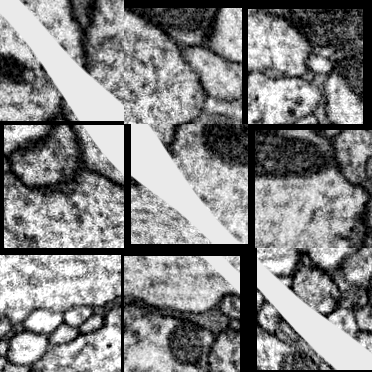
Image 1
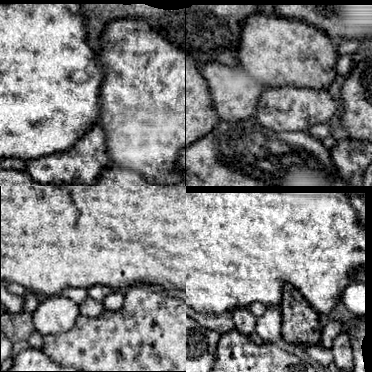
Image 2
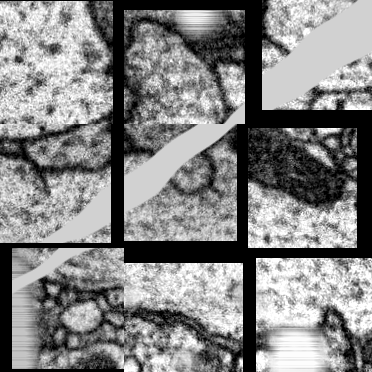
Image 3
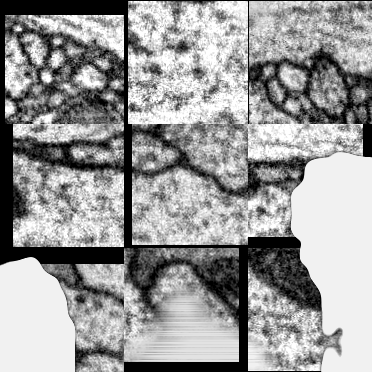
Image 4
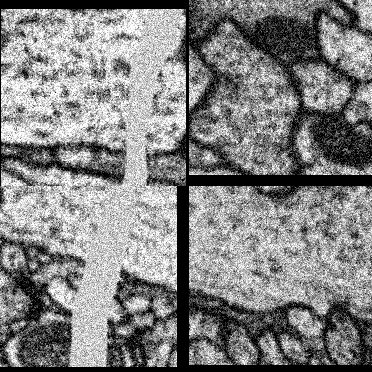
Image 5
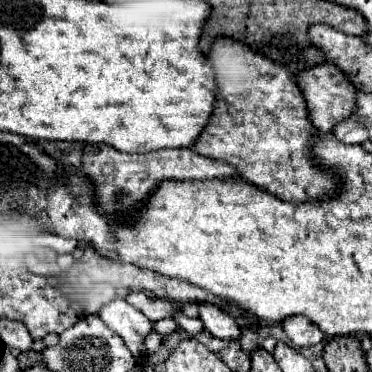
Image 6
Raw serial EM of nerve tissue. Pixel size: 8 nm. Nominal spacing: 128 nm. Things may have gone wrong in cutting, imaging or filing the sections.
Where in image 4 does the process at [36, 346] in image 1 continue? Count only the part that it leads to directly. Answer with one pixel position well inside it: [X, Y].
[89, 79]

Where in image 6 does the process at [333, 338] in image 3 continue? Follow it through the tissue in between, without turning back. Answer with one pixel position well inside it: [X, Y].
[343, 356]

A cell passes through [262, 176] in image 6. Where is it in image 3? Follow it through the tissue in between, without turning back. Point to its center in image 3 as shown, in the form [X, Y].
[178, 104]

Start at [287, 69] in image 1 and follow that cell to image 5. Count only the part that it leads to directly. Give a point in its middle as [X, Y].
[368, 58]

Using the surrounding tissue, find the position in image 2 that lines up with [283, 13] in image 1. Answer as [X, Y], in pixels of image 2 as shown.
[283, 20]

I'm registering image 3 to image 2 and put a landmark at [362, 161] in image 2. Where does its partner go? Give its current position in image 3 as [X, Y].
[352, 169]

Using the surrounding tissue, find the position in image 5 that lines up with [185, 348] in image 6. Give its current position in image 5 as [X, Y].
[197, 342]

